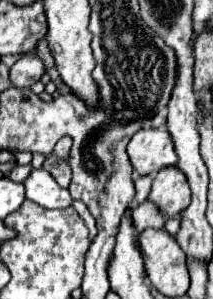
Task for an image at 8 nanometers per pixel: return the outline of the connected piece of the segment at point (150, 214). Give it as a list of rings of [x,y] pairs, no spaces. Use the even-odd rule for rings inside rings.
[[[145,201],[141,205],[137,205],[133,209],[133,223],[135,223],[135,229],[141,233],[143,229],[147,227],[153,227],[153,229],[163,229],[163,223],[167,221],[167,215],[163,215],[159,211],[159,207],[153,203],[153,201]]]

